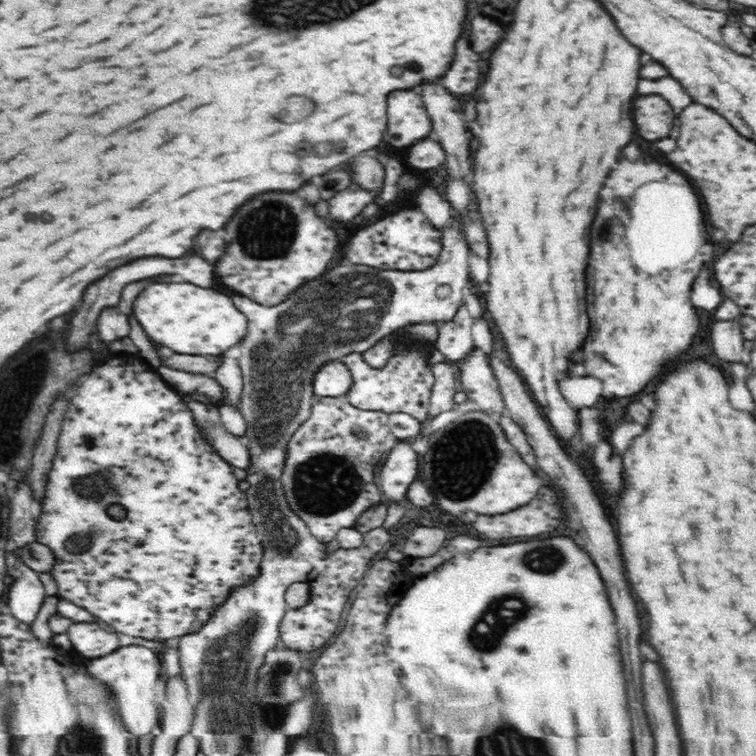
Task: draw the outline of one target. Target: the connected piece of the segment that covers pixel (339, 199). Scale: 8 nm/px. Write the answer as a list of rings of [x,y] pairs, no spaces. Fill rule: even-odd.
[[[354,184],[356,190],[352,190],[352,186],[340,194],[336,194],[334,198],[329,199],[329,213],[326,216],[328,222],[330,220],[350,220],[353,216],[362,212],[362,209],[370,202],[374,202],[380,194],[380,189],[364,189],[362,185]]]

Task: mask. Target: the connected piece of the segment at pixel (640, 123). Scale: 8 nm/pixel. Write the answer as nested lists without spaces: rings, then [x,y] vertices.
[[[644,96],[634,102],[634,122],[642,138],[658,140],[668,138],[676,114],[660,96]]]

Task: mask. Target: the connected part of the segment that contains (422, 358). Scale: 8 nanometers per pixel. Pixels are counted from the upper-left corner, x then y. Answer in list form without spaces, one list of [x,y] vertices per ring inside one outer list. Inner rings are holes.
[[[417,345],[416,348],[399,347],[389,358],[386,366],[378,369],[367,365],[366,359],[362,358],[363,352],[348,353],[340,360],[350,369],[352,384],[349,392],[343,394],[352,406],[358,410],[372,410],[394,414],[403,412],[417,422],[426,422],[429,417],[431,392],[435,382],[434,373],[431,369],[430,353],[435,345]]]

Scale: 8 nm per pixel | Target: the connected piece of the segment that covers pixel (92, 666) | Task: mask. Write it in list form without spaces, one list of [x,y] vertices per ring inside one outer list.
[[[122,646],[116,652],[90,660],[88,670],[94,677],[106,683],[109,699],[118,704],[121,720],[124,726],[137,737],[148,732],[156,732],[154,726],[158,724],[158,708],[154,702],[154,686],[161,671],[159,656],[154,650],[144,646]]]

